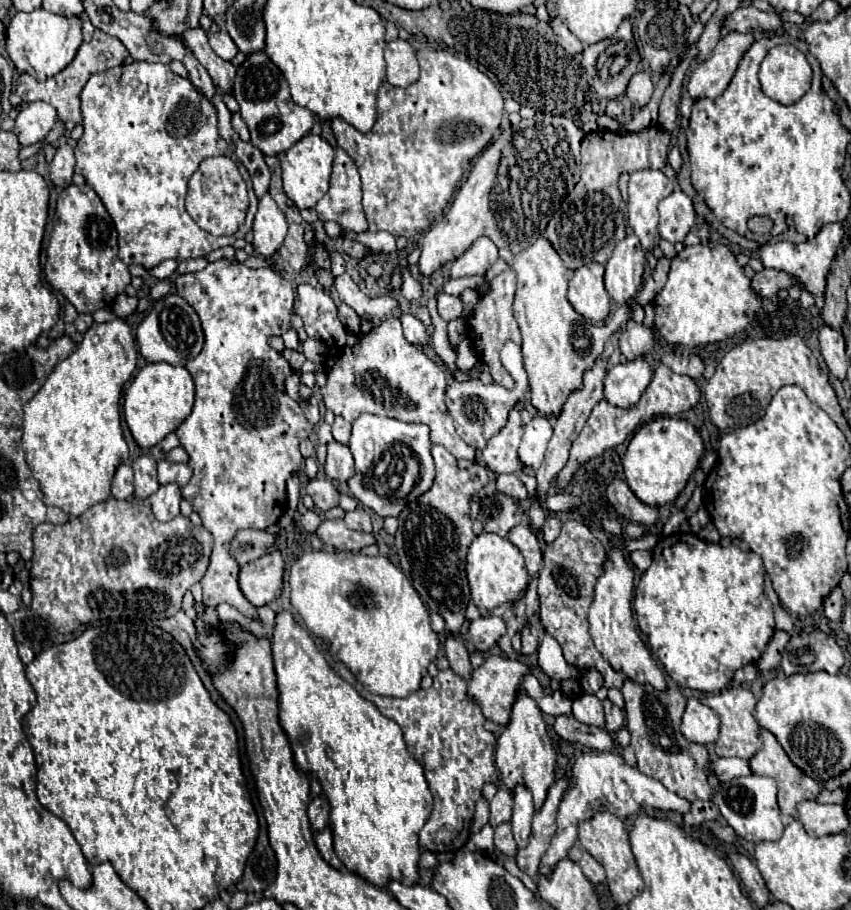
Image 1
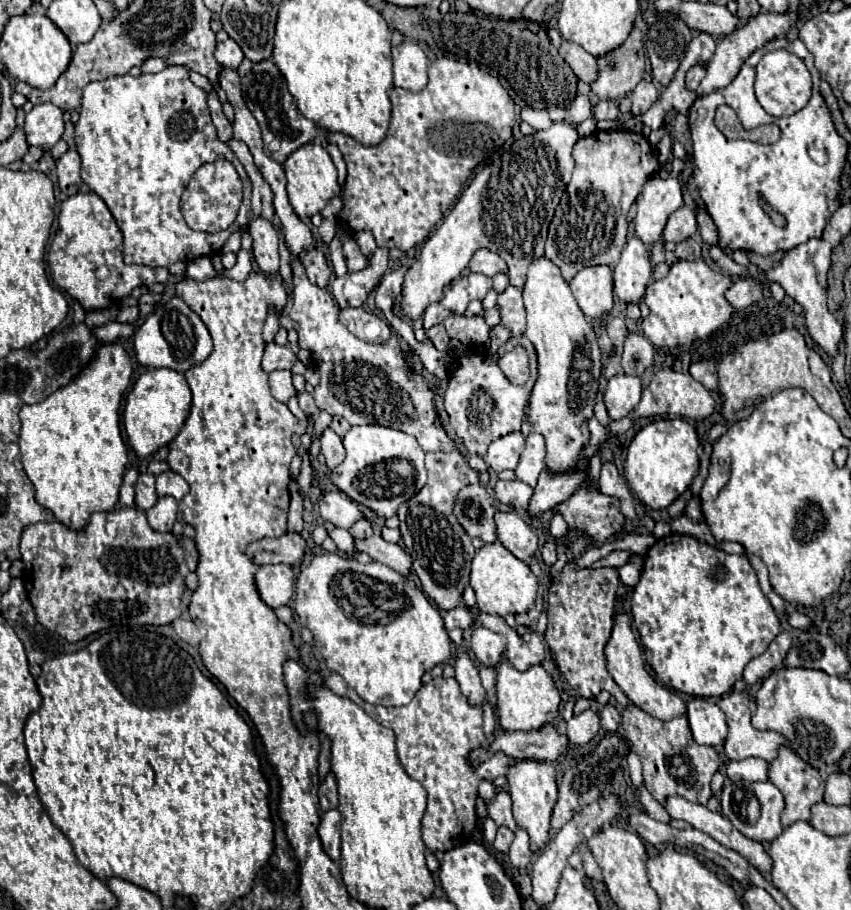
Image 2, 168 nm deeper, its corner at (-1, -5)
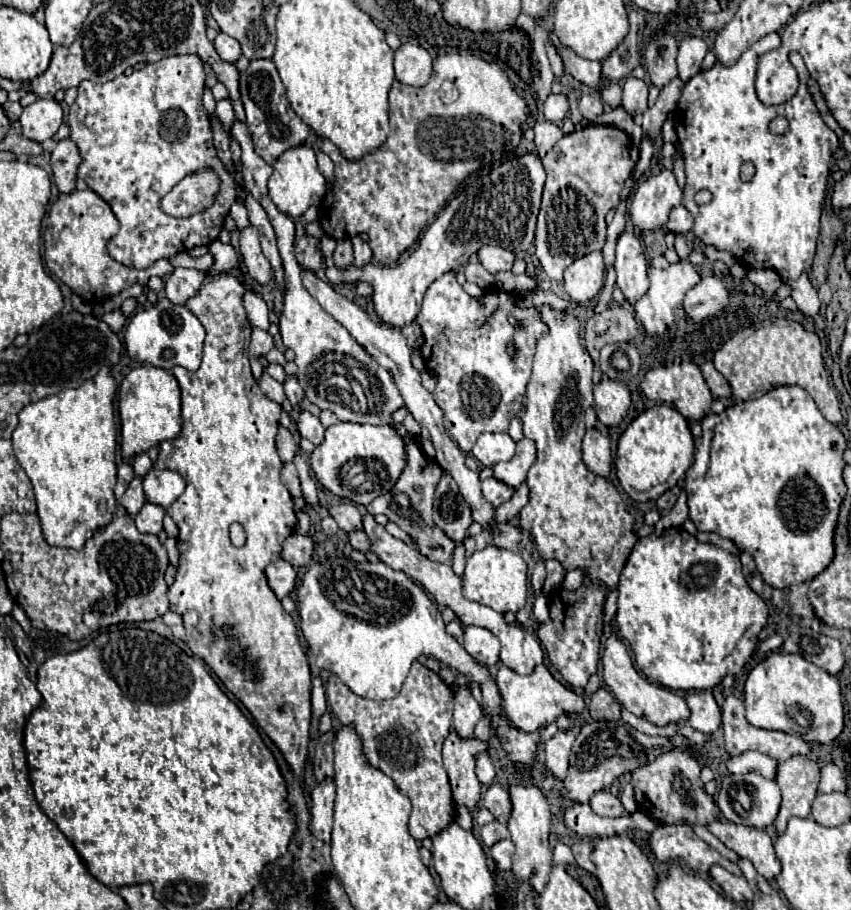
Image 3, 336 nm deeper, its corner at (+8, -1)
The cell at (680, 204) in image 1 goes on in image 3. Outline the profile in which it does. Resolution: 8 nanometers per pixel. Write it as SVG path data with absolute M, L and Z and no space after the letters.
M676 206L670 212L670 220L666 228L672 230L674 234L688 234L692 230L692 214L684 206Z

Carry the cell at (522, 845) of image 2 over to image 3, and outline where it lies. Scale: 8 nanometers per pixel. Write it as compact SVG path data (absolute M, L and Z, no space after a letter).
M500 840L490 848L490 856L496 862L498 870L510 870L512 868L512 856L514 856L514 844L512 840Z

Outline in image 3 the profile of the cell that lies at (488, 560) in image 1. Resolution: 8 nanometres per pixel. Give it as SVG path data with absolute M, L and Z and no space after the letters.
M486 546L484 550L474 552L466 560L466 570L462 576L462 592L468 600L490 606L500 614L518 612L526 604L526 594L528 594L526 562L516 552L508 552L496 546Z

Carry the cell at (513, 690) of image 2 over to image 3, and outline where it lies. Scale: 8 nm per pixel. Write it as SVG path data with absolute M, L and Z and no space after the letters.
M544 664L536 666L530 676L520 676L514 670L500 666L496 674L496 682L504 700L504 712L512 720L512 724L524 732L538 732L542 726L556 722L558 716L574 716L586 710L586 702L574 690L566 688L558 682Z

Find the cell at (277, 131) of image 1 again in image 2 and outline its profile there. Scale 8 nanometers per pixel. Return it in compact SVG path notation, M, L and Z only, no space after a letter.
M263 60L263 62L253 64L249 74L241 78L241 86L243 86L245 104L251 110L251 114L255 116L255 120L259 122L259 128L263 134L263 144L267 146L273 138L277 138L281 142L281 152L269 152L269 156L275 162L283 164L293 150L297 150L303 144L313 142L313 138L317 136L317 126L311 120L307 120L305 116L301 116L293 96L287 90L283 74L279 72L279 68L271 60Z

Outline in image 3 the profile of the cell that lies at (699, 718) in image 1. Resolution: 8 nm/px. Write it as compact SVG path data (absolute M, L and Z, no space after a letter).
M700 690L700 692L692 692L690 696L686 696L688 708L690 708L690 726L704 732L704 734L712 734L718 730L722 716L720 716L720 706L716 704L712 690Z

